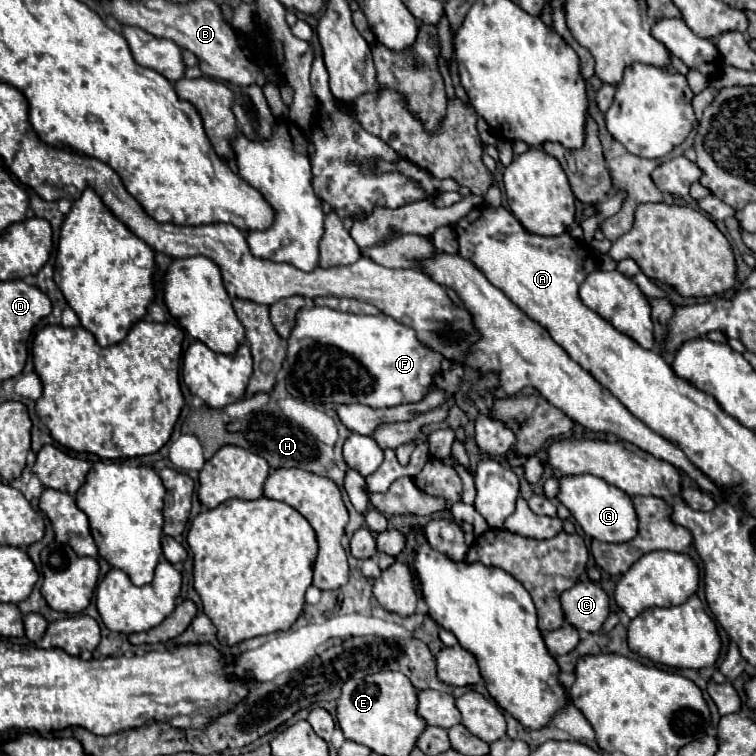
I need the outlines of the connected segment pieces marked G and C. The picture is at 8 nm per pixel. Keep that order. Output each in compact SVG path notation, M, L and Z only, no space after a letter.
M594 475L562 477L558 499L570 509L578 525L592 539L598 539L602 543L628 543L638 535L638 517L632 497Z
M590 579L578 581L572 589L564 591L560 595L560 601L566 621L572 623L576 629L592 633L602 629L610 613L610 599L606 591Z

